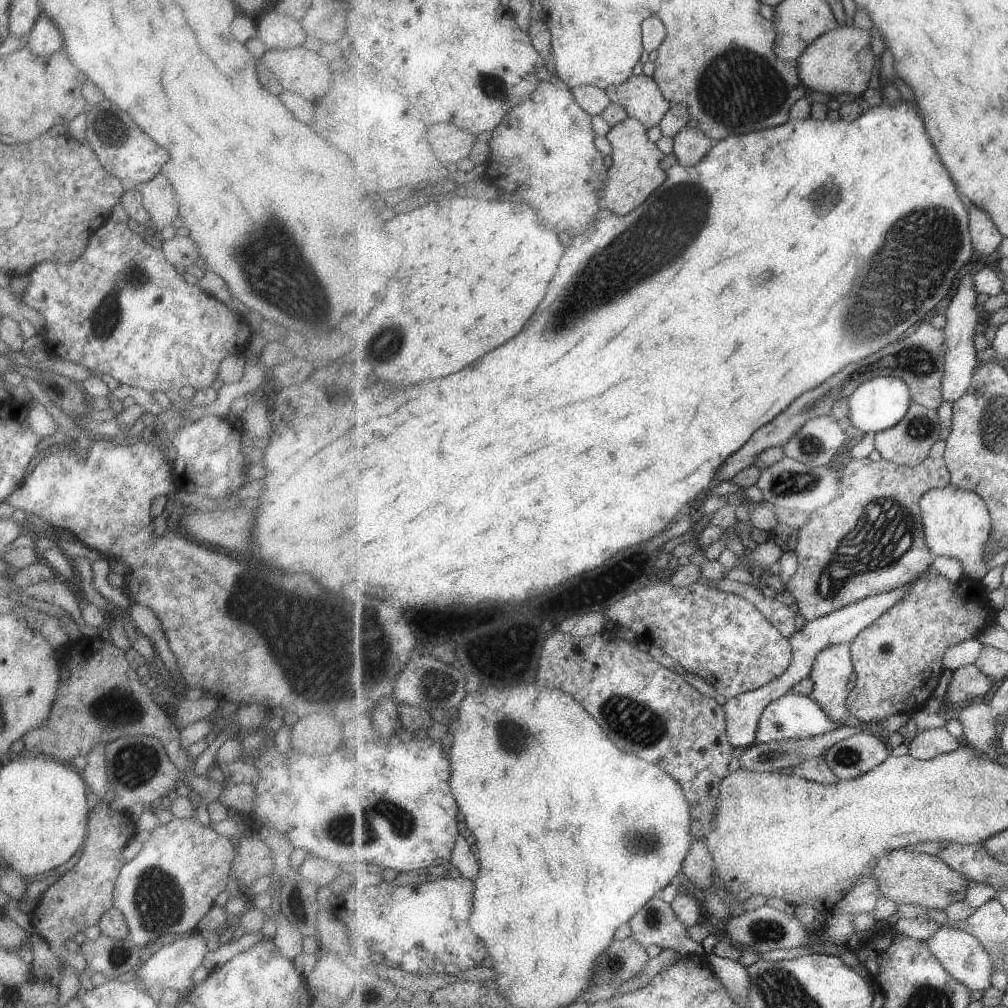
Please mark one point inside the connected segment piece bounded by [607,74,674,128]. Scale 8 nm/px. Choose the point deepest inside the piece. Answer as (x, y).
(642, 95)

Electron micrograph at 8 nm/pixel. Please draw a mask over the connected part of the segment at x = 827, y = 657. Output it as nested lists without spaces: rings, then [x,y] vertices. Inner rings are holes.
[[[853,643],[829,646],[818,655],[812,676],[815,689],[811,697],[838,722],[844,722],[853,714],[847,705],[852,674],[856,673]]]

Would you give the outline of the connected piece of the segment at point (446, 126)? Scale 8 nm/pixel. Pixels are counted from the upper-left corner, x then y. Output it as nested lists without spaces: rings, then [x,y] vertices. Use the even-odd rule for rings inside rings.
[[[454,121],[433,126],[434,150],[443,163],[459,163],[474,152],[478,134],[461,127]]]

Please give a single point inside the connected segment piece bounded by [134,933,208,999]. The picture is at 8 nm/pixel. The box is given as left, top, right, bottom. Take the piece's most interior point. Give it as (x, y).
(170, 967)

